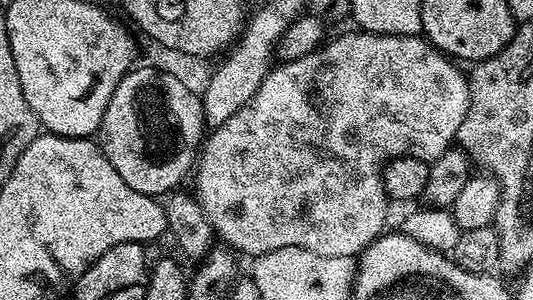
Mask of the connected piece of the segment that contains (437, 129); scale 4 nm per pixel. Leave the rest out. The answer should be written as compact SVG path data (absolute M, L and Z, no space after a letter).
M361 29L354 30L353 35L340 35L336 40L325 42L321 46L320 50L310 53L309 55L303 55L300 59L295 59L289 63L281 62L279 65L273 66L269 71L266 81L262 81L262 85L258 89L258 93L254 93L252 100L245 105L242 109L238 109L238 113L234 113L234 117L230 117L230 121L219 124L215 128L216 131L207 136L203 140L202 150L198 155L198 162L194 167L194 179L196 175L196 189L194 189L195 199L201 209L206 213L206 217L210 221L213 232L217 236L220 235L225 244L233 252L241 253L245 251L248 257L255 257L258 255L265 255L270 253L274 249L286 249L287 247L305 247L310 249L310 253L318 253L319 255L325 255L326 257L356 257L360 252L364 251L373 241L379 239L381 235L385 234L386 227L384 222L388 219L388 206L390 206L390 200L383 187L383 171L385 164L391 159L402 158L403 156L410 158L420 158L427 161L435 161L439 155L443 155L445 151L449 150L456 143L456 134L458 133L458 125L462 125L462 117L466 117L466 109L468 108L468 102L470 101L470 89L468 88L468 75L465 72L460 72L455 62L449 56L445 55L443 51L439 51L436 47L433 47L427 39L421 37L419 34L412 36L396 36L396 35L373 35L367 31Z

